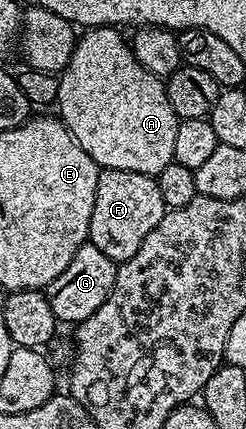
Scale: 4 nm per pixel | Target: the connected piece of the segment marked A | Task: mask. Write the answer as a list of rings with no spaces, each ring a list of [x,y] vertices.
[[[90,27],[83,33],[86,34],[75,40],[72,59],[68,59],[68,67],[60,74],[57,116],[66,124],[76,143],[80,143],[102,169],[151,175],[164,171],[174,159],[172,147],[176,144],[176,127],[180,120],[176,111],[172,111],[172,103],[168,103],[165,80],[152,75],[152,71],[136,59],[131,42],[127,38],[125,41],[117,28]]]

